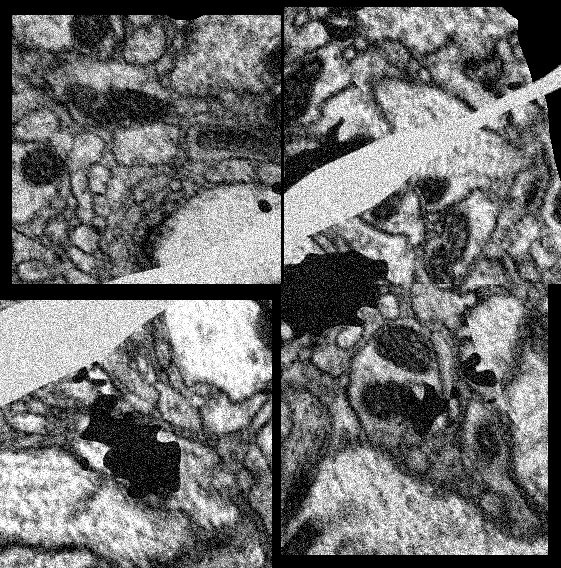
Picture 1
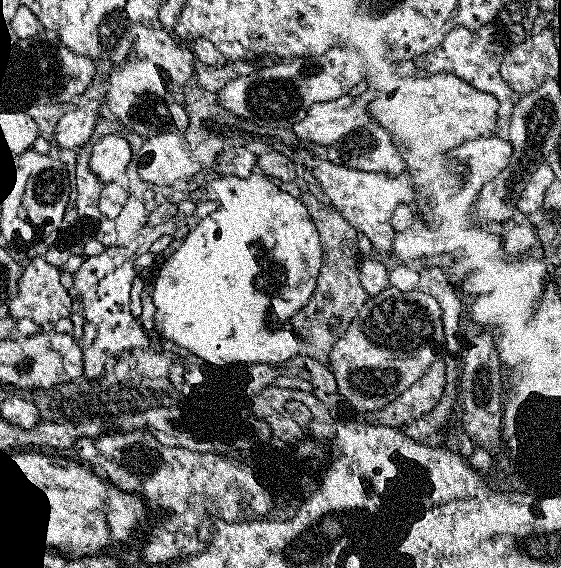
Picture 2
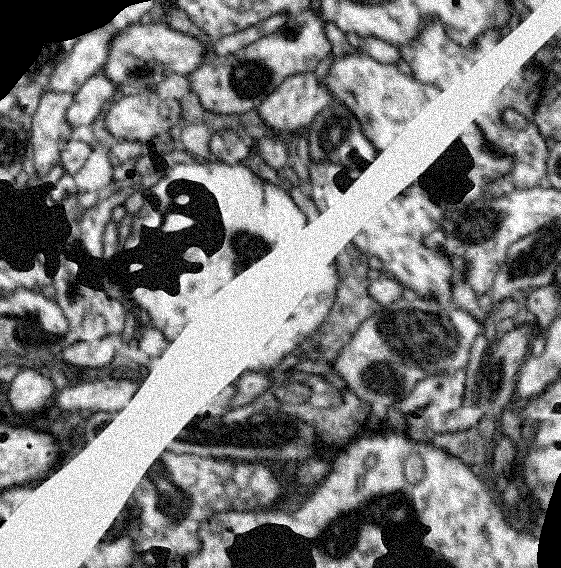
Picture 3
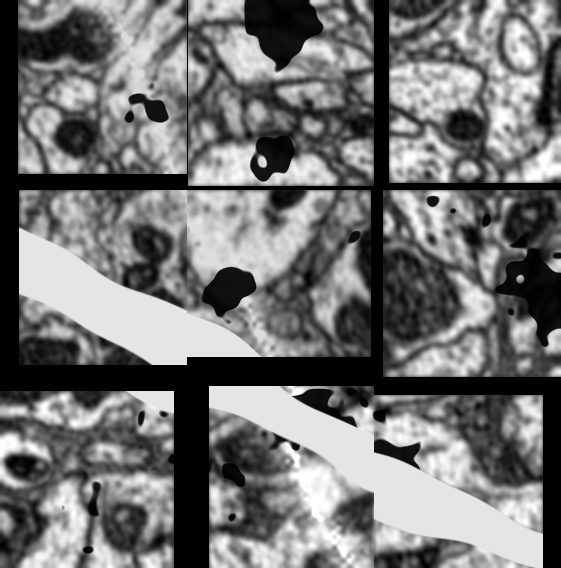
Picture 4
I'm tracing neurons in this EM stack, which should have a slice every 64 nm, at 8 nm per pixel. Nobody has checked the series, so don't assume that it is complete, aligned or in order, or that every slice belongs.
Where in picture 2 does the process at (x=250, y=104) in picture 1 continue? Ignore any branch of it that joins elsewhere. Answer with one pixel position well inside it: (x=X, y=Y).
(x=206, y=52)

